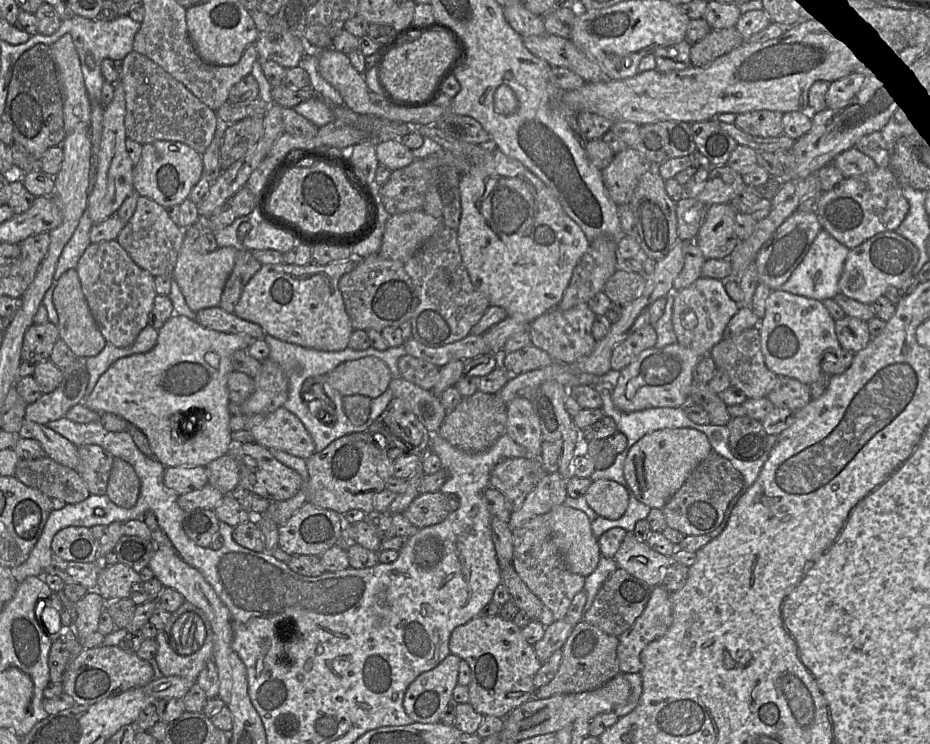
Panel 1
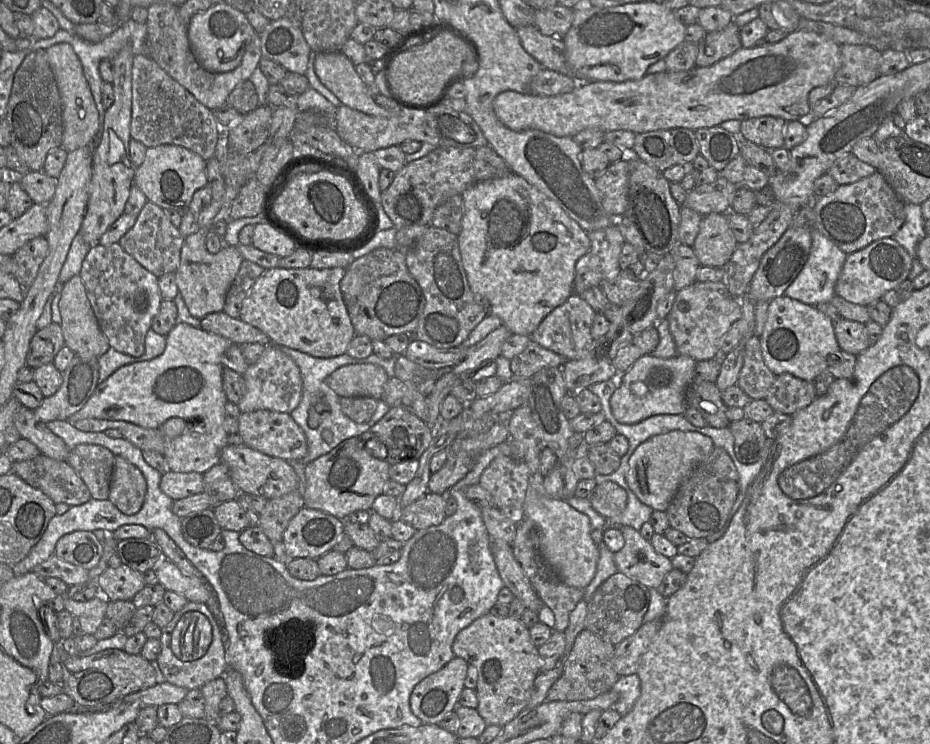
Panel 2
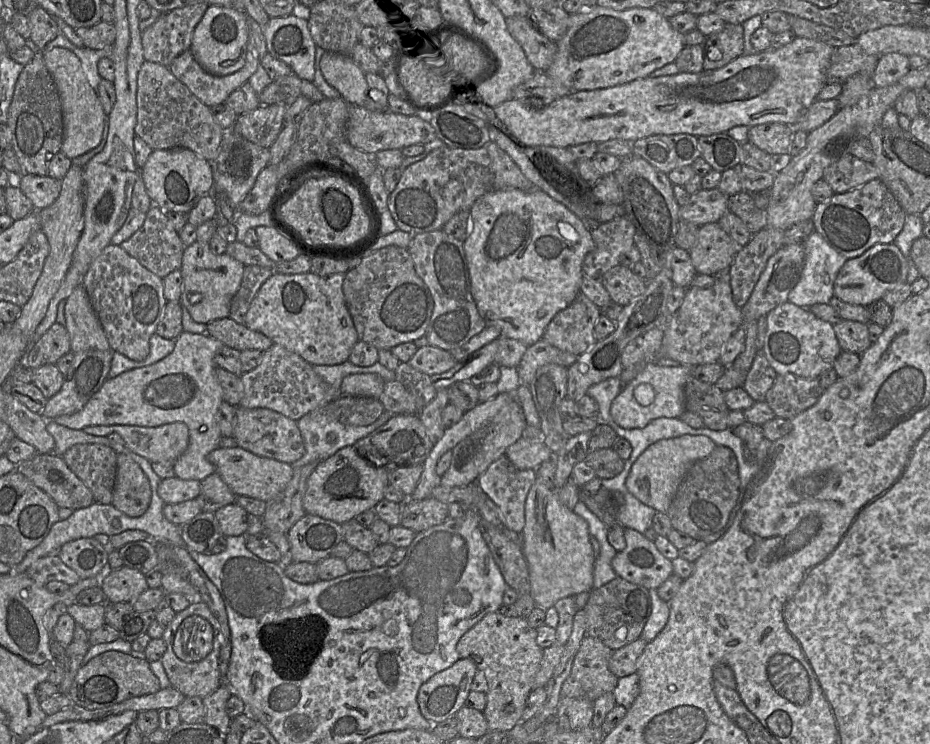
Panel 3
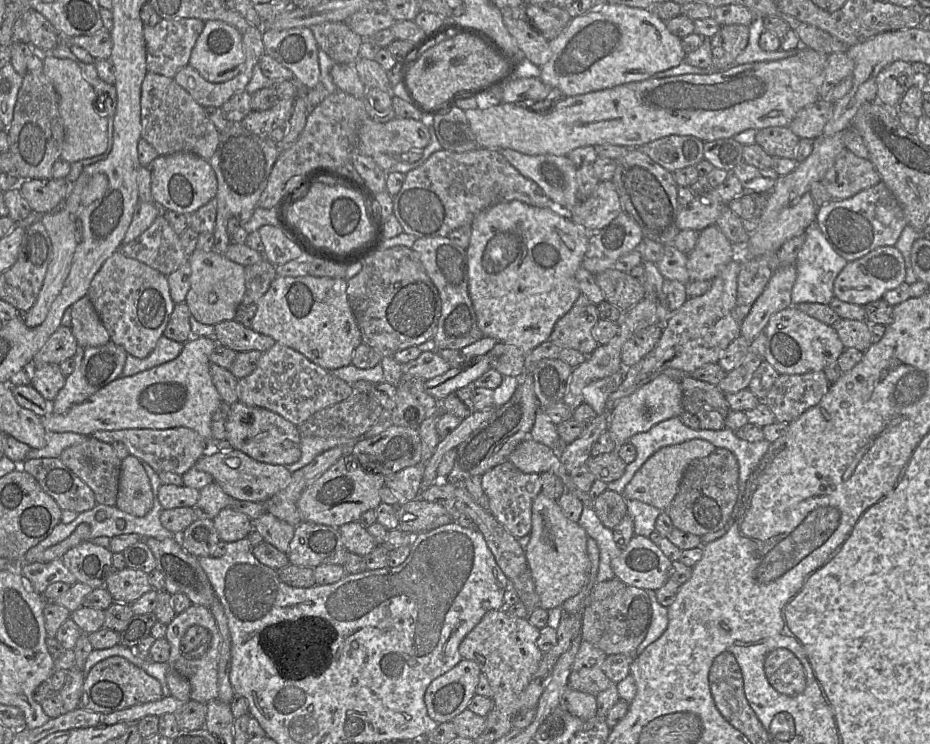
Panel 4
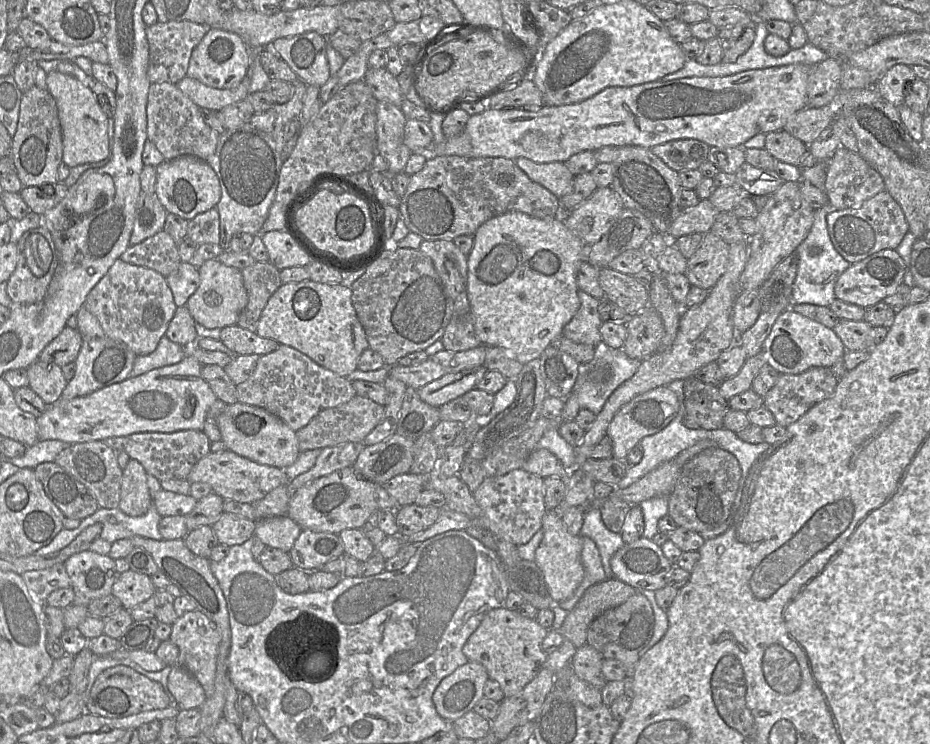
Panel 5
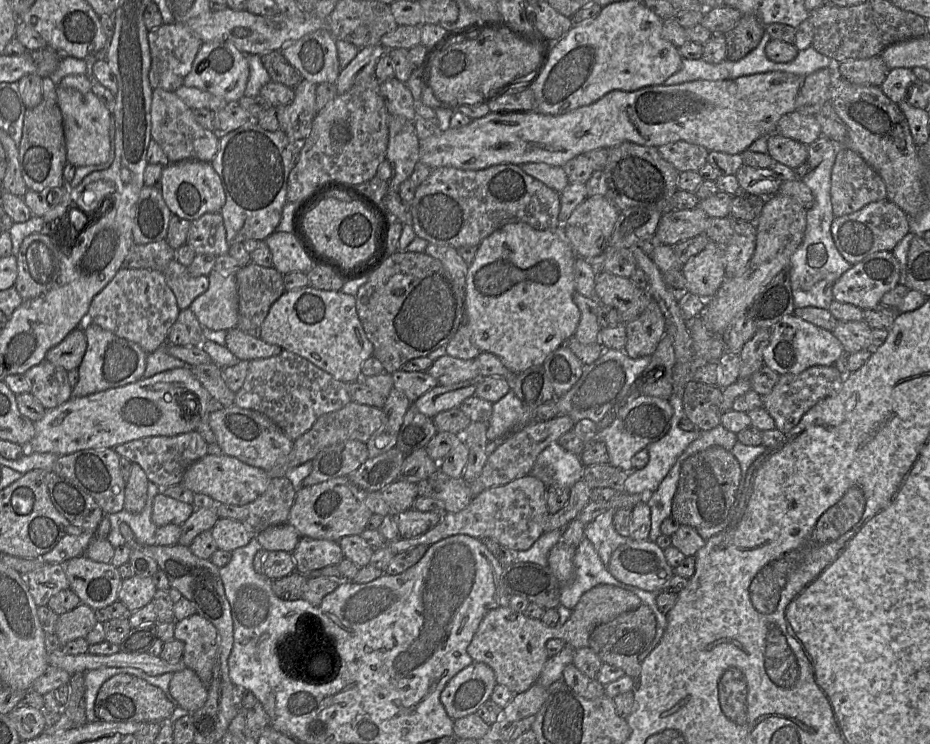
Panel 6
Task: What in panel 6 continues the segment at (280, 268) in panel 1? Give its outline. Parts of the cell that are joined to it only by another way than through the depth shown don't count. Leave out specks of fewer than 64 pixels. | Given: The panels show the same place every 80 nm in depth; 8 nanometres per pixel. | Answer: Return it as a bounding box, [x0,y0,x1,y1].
[260,286,373,383]

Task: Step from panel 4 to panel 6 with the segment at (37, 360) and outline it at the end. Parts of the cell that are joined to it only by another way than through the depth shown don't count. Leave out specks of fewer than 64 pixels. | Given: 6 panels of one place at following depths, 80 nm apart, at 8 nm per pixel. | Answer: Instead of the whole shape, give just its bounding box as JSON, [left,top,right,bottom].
[45,328,87,371]

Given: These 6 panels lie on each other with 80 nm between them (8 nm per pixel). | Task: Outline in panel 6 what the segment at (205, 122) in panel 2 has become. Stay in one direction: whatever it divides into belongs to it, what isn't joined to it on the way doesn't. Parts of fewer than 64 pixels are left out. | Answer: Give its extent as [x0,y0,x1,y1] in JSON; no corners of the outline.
[151,88,219,163]

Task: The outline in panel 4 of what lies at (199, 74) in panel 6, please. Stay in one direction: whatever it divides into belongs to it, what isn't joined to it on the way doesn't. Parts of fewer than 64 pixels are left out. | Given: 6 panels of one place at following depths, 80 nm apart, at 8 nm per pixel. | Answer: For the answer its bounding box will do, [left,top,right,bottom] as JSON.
[189,20,245,83]

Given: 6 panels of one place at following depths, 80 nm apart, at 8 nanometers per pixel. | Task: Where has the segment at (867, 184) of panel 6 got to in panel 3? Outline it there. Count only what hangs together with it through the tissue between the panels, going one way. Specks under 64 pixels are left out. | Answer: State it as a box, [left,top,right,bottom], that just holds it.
[823,153,879,194]

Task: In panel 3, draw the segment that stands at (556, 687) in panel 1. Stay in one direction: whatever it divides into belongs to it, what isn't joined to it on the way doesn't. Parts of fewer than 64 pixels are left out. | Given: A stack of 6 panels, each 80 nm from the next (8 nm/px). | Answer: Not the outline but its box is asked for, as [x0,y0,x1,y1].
[561,635,618,701]

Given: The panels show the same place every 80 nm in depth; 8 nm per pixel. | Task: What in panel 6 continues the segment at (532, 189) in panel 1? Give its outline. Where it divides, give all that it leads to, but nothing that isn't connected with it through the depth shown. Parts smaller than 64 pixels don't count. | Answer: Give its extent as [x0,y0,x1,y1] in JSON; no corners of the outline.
[465,222,580,375]

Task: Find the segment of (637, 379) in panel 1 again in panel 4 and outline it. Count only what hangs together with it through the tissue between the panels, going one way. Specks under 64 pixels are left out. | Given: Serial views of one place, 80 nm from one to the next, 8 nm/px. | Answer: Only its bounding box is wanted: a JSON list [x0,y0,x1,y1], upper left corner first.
[609,373,685,448]

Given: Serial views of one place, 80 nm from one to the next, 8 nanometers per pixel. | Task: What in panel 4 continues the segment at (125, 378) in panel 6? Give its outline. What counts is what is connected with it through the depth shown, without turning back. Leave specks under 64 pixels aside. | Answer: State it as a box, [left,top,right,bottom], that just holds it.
[50,341,127,414]

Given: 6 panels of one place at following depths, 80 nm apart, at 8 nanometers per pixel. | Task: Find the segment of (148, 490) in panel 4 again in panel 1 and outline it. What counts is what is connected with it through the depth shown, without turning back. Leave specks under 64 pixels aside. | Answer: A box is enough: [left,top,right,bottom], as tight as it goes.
[107,458,140,507]

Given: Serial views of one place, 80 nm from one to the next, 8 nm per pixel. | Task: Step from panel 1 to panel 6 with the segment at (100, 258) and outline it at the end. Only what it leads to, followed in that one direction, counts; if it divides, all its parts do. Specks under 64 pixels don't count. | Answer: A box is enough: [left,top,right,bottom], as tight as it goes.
[87,267,180,354]

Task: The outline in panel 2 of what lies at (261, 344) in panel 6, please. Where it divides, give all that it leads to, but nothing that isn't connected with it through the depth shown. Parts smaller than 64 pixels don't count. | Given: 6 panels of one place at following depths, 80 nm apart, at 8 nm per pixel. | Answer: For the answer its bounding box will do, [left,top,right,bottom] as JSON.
[200,312,270,346]

